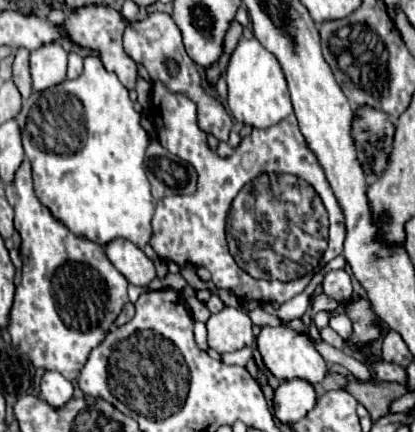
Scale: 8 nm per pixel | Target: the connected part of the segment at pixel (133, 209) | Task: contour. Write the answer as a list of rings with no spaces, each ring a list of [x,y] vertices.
[[[97,55],[85,57],[85,71],[75,81],[63,81],[45,91],[33,91],[17,115],[23,137],[25,157],[33,167],[33,183],[39,201],[65,223],[65,227],[89,241],[107,245],[113,239],[129,239],[137,247],[145,247],[151,237],[151,219],[155,199],[151,197],[149,181],[143,169],[149,137],[139,123],[139,113],[133,109],[129,91],[109,73]]]

